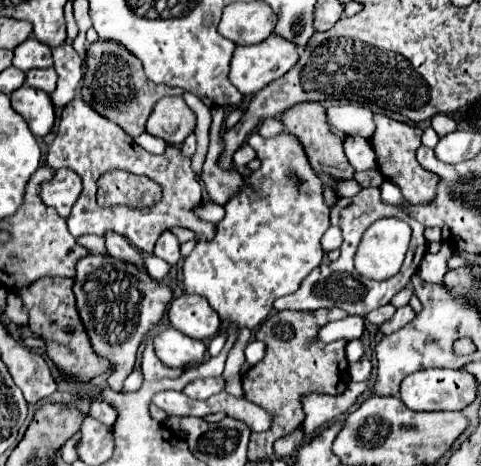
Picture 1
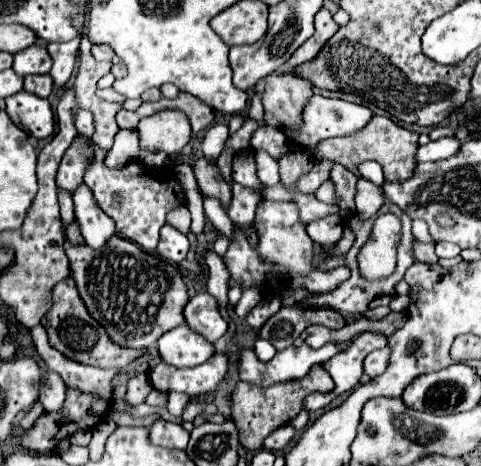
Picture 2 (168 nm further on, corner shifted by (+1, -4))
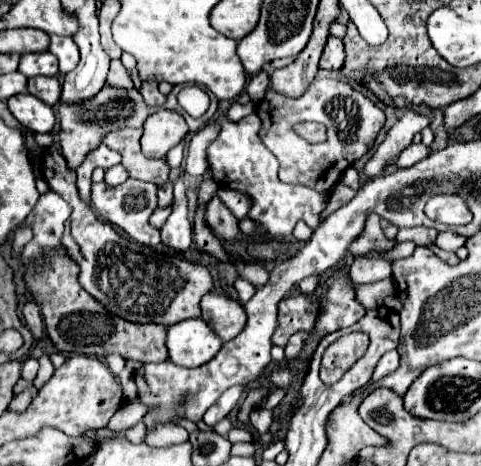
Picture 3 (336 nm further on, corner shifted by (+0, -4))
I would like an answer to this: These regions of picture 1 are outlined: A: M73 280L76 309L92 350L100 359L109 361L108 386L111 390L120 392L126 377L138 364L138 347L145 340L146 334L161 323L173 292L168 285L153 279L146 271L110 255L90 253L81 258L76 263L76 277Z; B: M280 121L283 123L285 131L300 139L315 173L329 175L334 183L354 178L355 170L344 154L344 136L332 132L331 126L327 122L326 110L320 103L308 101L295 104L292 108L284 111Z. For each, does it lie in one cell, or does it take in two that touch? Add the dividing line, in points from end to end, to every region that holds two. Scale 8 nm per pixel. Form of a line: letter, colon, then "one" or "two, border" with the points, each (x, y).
A: one
B: one

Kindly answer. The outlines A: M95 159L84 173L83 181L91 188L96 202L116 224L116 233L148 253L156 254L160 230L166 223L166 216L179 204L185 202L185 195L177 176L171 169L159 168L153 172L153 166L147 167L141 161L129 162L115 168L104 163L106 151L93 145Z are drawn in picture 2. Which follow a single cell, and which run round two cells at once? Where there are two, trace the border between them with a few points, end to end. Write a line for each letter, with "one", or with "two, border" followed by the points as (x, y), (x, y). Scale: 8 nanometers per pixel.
A: one

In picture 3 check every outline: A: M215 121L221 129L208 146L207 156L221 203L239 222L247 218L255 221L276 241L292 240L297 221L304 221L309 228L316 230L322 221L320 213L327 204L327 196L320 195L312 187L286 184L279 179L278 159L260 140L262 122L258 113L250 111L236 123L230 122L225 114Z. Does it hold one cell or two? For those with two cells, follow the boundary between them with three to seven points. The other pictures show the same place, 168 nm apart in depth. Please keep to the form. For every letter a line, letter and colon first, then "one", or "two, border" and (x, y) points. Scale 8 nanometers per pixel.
A: two, border (218, 187), (229, 187), (243, 191), (250, 199), (250, 207), (247, 212), (248, 217)

